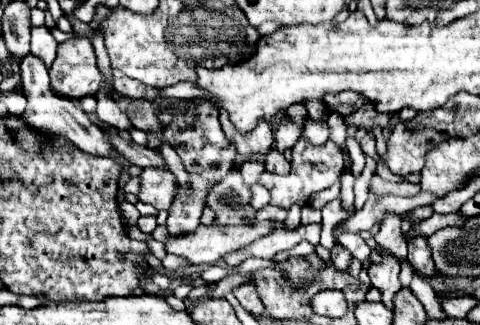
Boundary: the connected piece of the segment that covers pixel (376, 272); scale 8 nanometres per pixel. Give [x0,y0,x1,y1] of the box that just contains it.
[368,249,400,309]

